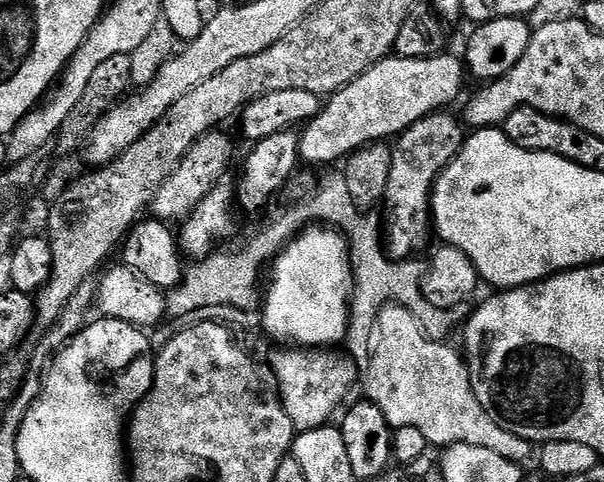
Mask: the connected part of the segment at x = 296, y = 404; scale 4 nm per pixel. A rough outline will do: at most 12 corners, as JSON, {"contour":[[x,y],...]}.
{"contour":[[278,348],[270,370],[295,431],[320,428],[356,363],[326,348]]}

